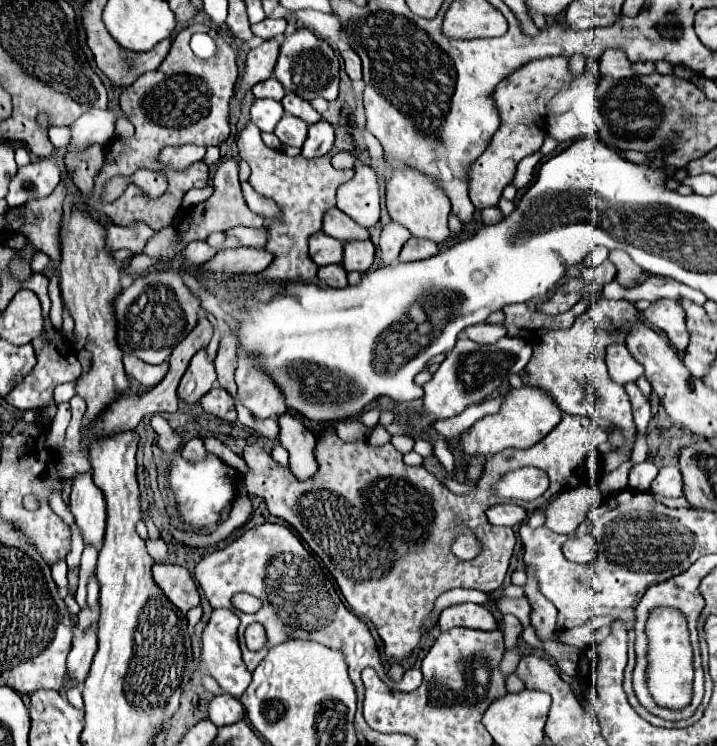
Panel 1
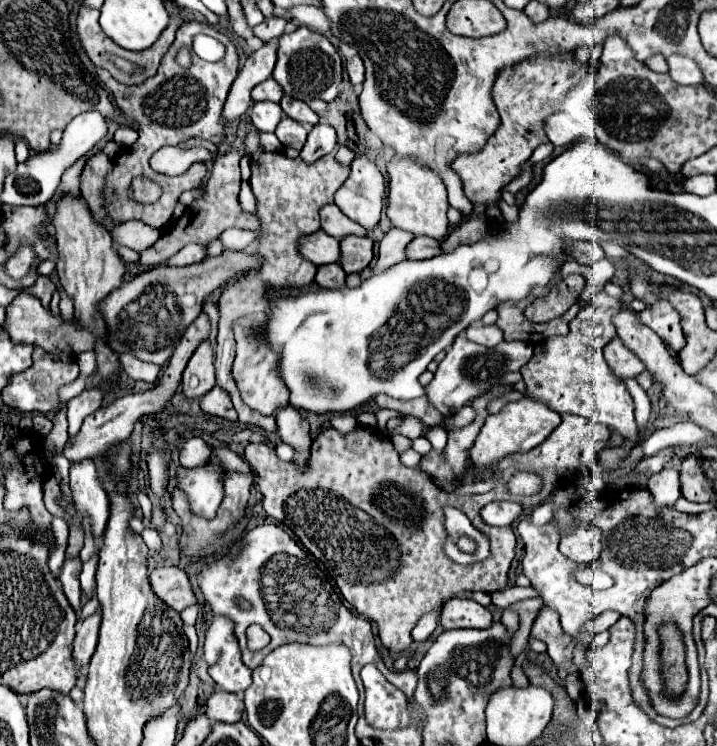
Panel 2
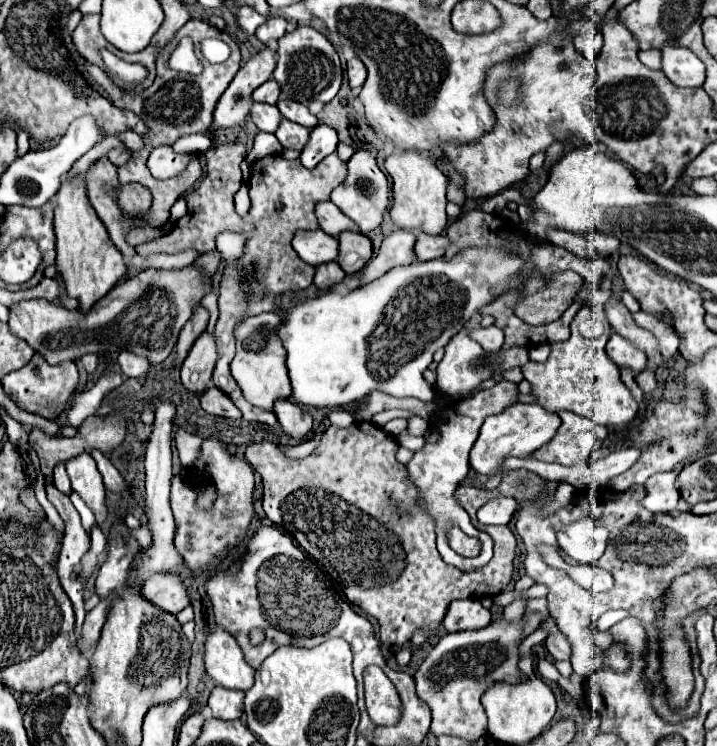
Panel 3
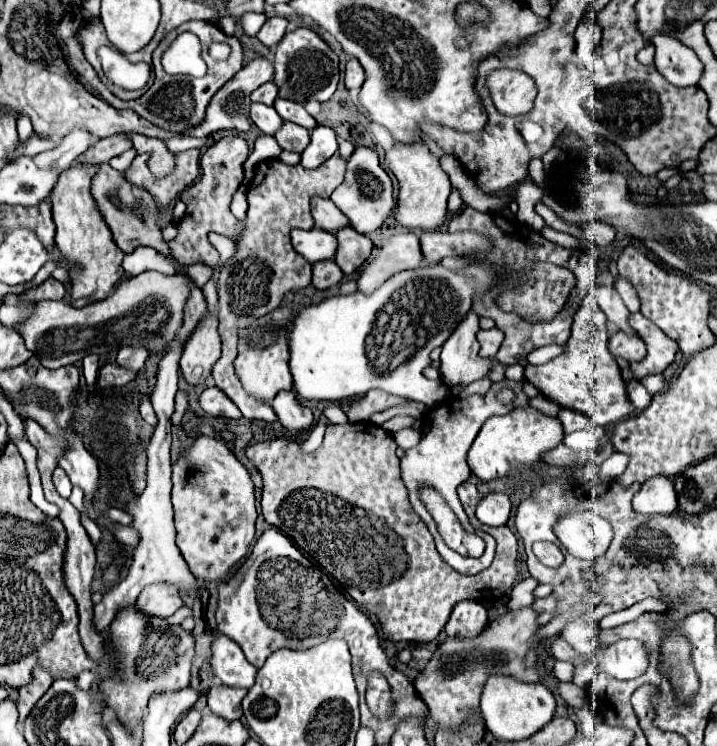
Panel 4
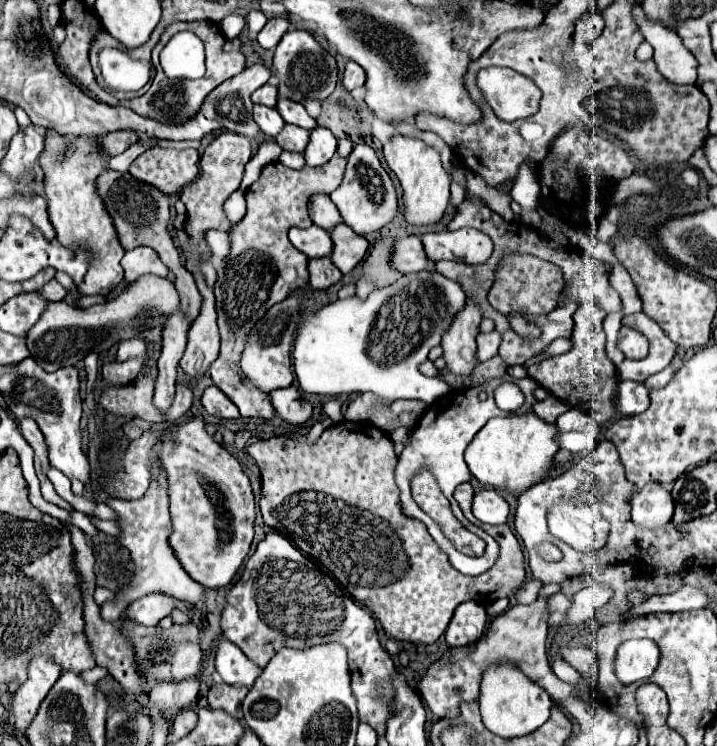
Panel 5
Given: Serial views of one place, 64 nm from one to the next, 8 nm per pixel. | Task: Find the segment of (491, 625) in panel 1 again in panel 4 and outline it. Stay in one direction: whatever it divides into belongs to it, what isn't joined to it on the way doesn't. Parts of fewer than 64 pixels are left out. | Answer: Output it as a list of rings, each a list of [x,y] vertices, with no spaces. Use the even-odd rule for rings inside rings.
[[[458,602],[446,622],[448,638],[476,638],[488,624],[486,608],[480,602]]]

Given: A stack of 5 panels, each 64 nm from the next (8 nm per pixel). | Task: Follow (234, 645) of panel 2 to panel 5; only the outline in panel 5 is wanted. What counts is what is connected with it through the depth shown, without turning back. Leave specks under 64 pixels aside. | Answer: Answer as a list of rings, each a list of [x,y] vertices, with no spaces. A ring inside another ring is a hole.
[[[224,640],[216,652],[216,672],[226,684],[250,688],[262,674],[262,668],[248,660],[248,656],[236,644]]]

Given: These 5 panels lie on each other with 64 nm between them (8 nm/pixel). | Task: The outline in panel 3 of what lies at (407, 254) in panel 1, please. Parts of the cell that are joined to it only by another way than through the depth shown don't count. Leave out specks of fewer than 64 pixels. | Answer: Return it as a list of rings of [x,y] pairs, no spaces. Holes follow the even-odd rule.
[[[418,234],[416,240],[416,258],[422,262],[428,260],[436,260],[442,258],[446,248],[452,244],[452,240],[446,234],[438,234],[438,236],[430,236],[430,234]]]

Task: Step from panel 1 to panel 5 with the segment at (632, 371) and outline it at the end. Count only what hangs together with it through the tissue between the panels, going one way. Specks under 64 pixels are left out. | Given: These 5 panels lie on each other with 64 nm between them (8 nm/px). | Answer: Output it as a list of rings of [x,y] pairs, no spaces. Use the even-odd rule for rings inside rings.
[[[630,326],[620,328],[618,348],[626,354],[626,358],[632,358],[632,360],[646,358],[648,356],[648,346],[650,346],[648,338],[640,330],[630,328]]]

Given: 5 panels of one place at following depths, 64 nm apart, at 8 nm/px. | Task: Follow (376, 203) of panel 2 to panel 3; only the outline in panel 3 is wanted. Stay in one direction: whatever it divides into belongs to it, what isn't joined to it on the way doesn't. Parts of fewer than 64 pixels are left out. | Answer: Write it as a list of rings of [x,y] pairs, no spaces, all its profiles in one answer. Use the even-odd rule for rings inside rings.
[[[356,150],[356,154],[348,160],[348,176],[338,188],[332,190],[332,202],[356,222],[362,234],[368,234],[380,226],[384,212],[392,204],[392,194],[386,174],[378,168],[376,158],[368,150]]]

